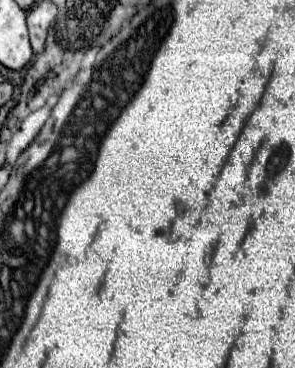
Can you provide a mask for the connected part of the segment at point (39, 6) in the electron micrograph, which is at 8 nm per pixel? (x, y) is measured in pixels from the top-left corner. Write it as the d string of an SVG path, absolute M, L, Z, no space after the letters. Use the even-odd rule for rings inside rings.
M44 1L44 3L36 3L34 7L30 7L26 11L26 21L28 21L28 31L30 31L30 43L36 55L40 55L46 47L46 35L50 29L50 23L56 17L56 5Z

